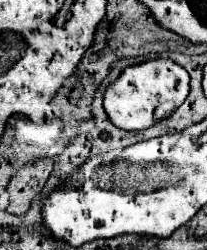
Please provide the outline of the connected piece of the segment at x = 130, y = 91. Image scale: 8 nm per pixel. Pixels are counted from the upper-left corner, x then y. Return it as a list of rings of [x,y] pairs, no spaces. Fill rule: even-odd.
[[[152,59],[142,65],[126,67],[122,75],[106,89],[104,93],[104,109],[110,121],[126,131],[138,131],[154,125],[156,109],[162,107],[166,101],[174,107],[180,107],[188,97],[188,73],[170,59]]]

